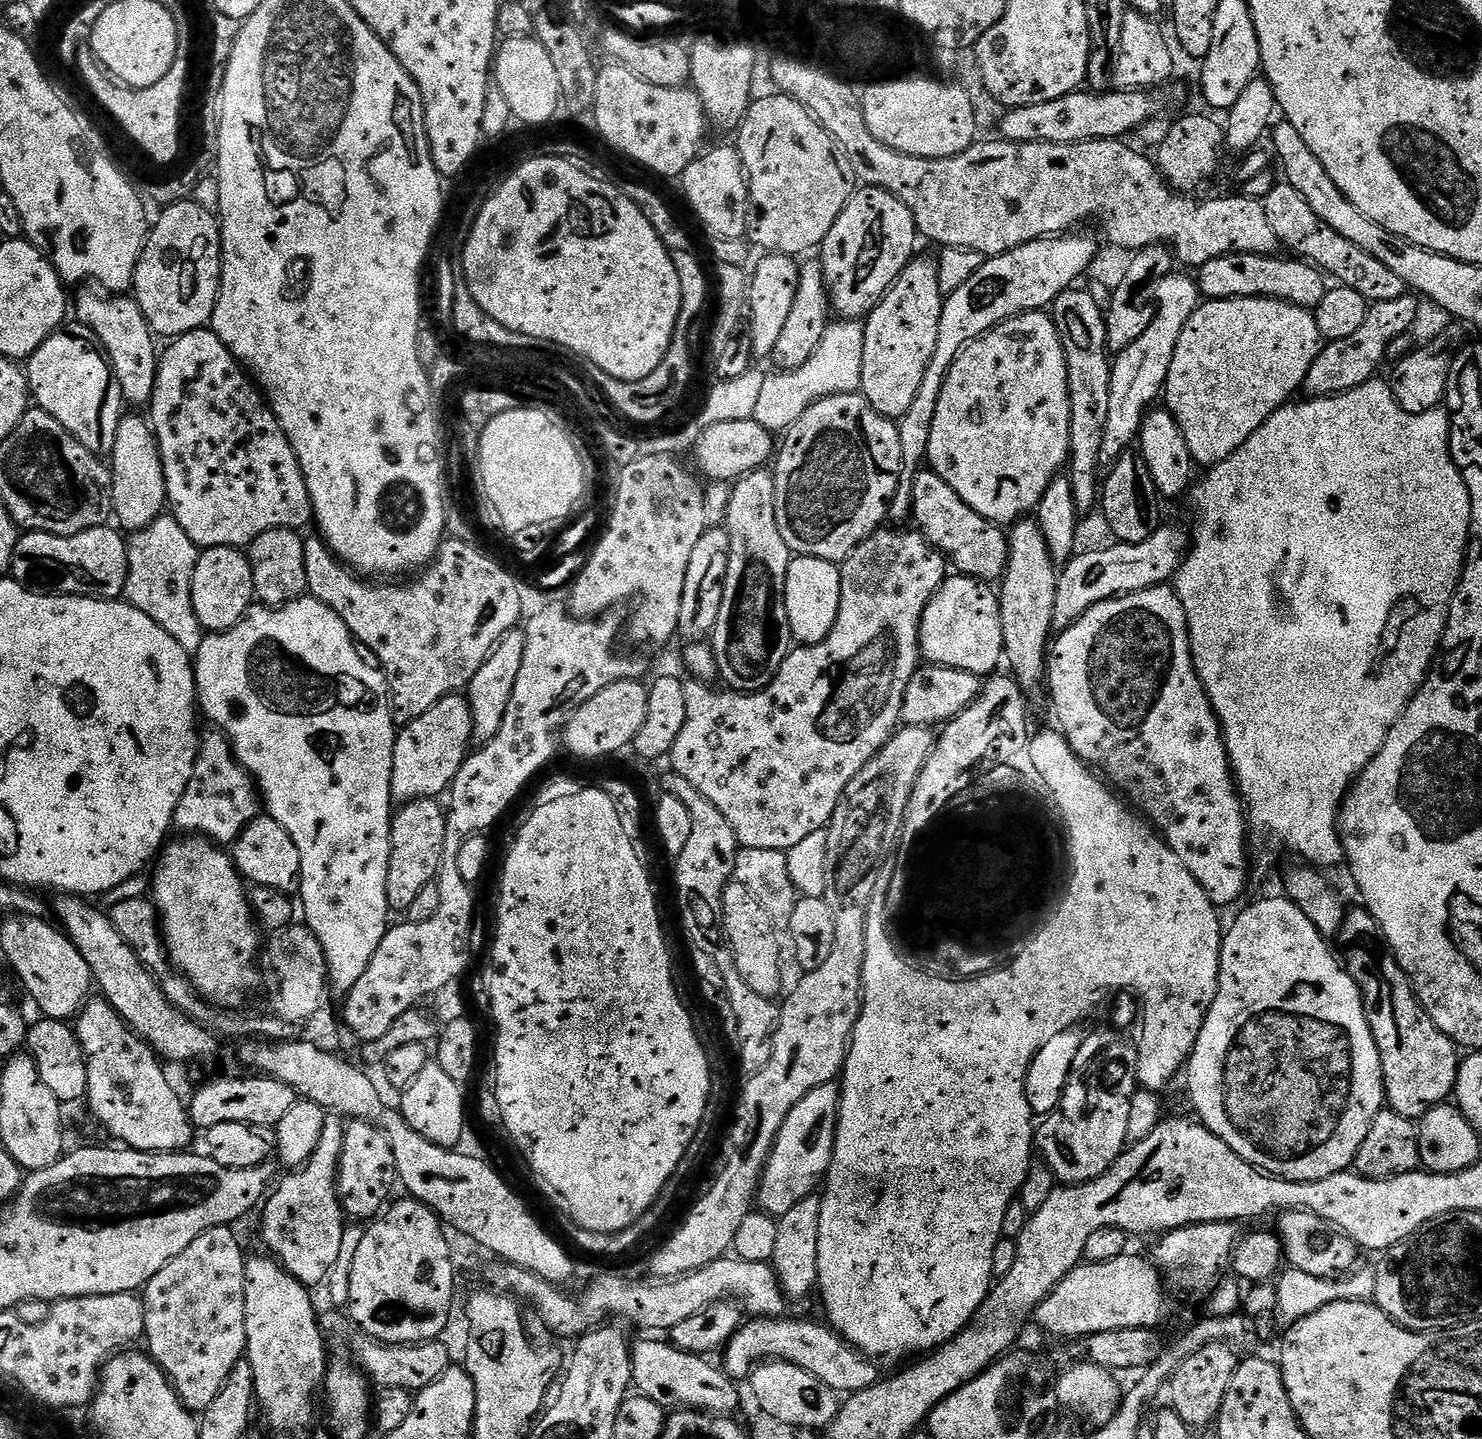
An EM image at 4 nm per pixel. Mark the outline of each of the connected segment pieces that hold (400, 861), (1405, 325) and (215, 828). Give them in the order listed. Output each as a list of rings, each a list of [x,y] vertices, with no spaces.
[[[439,799],[412,800],[392,818],[390,866],[386,874],[386,898],[393,913],[406,914],[419,892],[439,877],[446,846],[446,808]]]
[[[1406,294],[1402,298],[1394,298],[1391,302],[1378,302],[1369,307],[1366,319],[1362,321],[1362,327],[1350,338],[1338,338],[1327,341],[1321,347],[1318,358],[1314,358],[1314,366],[1306,374],[1302,385],[1305,397],[1319,398],[1322,396],[1337,396],[1343,392],[1354,390],[1362,386],[1367,380],[1373,379],[1383,360],[1389,359],[1388,347],[1394,341],[1401,339],[1412,328],[1416,320],[1416,300],[1412,294]]]
[[[208,730],[199,737],[196,749],[196,765],[194,774],[186,786],[186,794],[178,802],[178,810],[174,821],[177,829],[181,828],[184,834],[199,834],[220,846],[231,846],[235,844],[240,831],[261,811],[262,800],[258,795],[255,780],[252,779],[247,770],[236,760],[236,755],[232,752],[232,742],[219,730]]]

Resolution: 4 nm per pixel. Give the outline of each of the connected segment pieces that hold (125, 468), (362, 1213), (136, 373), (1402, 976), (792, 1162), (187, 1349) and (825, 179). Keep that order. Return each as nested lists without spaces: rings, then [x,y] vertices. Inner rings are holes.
[[[121,415],[118,435],[114,437],[114,450],[110,457],[112,469],[112,510],[114,520],[125,533],[141,532],[162,515],[165,515],[168,495],[166,478],[162,470],[160,447],[156,433],[147,419]]]
[[[352,1120],[344,1129],[342,1158],[336,1179],[336,1192],[340,1195],[345,1217],[356,1222],[368,1222],[379,1216],[389,1203],[392,1187],[397,1187],[397,1184],[394,1150],[384,1131],[367,1120]]]
[[[84,286],[74,296],[75,319],[94,330],[98,334],[98,342],[106,346],[106,354],[110,366],[120,383],[120,395],[123,403],[151,405],[156,375],[158,374],[157,337],[152,327],[146,322],[142,310],[136,305],[135,299],[128,294],[105,294],[103,291],[91,292],[91,287]]]
[[[1357,906],[1345,915],[1338,940],[1344,943],[1343,959],[1362,994],[1370,1030],[1378,1046],[1387,1107],[1407,1120],[1419,1121],[1455,1093],[1461,1061],[1456,1056],[1458,1046],[1438,1030],[1430,1014],[1420,1005],[1408,975],[1388,946],[1384,931],[1367,908]]]
[[[836,1082],[810,1090],[810,1094],[806,1094],[806,1098],[802,1098],[790,1114],[786,1114],[786,1122],[782,1122],[782,1130],[776,1135],[772,1152],[768,1155],[768,1165],[764,1167],[764,1176],[760,1179],[758,1204],[768,1215],[777,1218],[784,1216],[786,1210],[798,1206],[802,1198],[817,1191],[832,1164],[839,1117],[840,1086]]]
[[[228,1226],[206,1230],[194,1238],[178,1258],[170,1258],[170,1262],[166,1262],[166,1266],[162,1266],[162,1270],[158,1270],[142,1289],[147,1355],[168,1375],[180,1401],[193,1414],[203,1414],[210,1402],[222,1394],[230,1370],[234,1370],[236,1363],[246,1356],[246,1255],[232,1231]]]
[[[775,95],[764,96],[761,100],[756,98],[749,103],[748,113],[744,115],[744,123],[738,129],[734,144],[740,153],[740,161],[744,164],[748,178],[751,207],[760,211],[757,216],[755,213],[750,236],[764,247],[765,253],[780,252],[783,256],[796,258],[799,257],[799,252],[808,252],[815,244],[816,247],[823,245],[826,234],[848,203],[850,176],[838,155],[836,141],[819,120],[792,97]]]

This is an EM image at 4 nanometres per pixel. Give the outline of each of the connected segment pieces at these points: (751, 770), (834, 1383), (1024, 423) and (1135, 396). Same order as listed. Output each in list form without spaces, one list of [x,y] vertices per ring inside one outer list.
[[[882,526],[870,538],[866,538],[857,548],[851,552],[847,560],[843,561],[840,569],[840,581],[842,582],[842,594],[840,595],[840,609],[838,618],[830,630],[830,634],[822,642],[807,646],[793,647],[789,652],[786,662],[778,670],[774,682],[766,686],[761,692],[734,692],[712,688],[711,683],[691,678],[684,680],[686,690],[686,722],[678,733],[678,742],[674,742],[670,753],[671,771],[677,772],[686,782],[691,782],[694,787],[718,810],[722,810],[722,818],[730,822],[734,834],[738,838],[741,849],[753,848],[754,850],[776,850],[788,853],[798,842],[810,838],[810,834],[823,832],[828,823],[832,821],[834,810],[838,802],[844,797],[844,791],[850,786],[857,774],[866,766],[882,746],[890,739],[893,732],[897,731],[901,723],[900,711],[902,710],[902,698],[906,694],[906,686],[910,678],[915,674],[921,663],[920,655],[920,623],[922,614],[930,602],[930,598],[944,585],[950,572],[950,565],[943,554],[933,546],[930,541],[918,530],[912,532],[900,532],[896,526]]]
[[[752,1318],[741,1324],[740,1329],[728,1341],[723,1349],[722,1367],[733,1380],[740,1382],[742,1378],[751,1377],[756,1365],[766,1360],[785,1360],[806,1374],[814,1374],[826,1386],[830,1386],[838,1394],[851,1394],[858,1390],[866,1390],[881,1379],[882,1372],[875,1359],[869,1358],[853,1348],[839,1332],[827,1323],[815,1324],[812,1320],[788,1320],[789,1318]]]
[[[1037,310],[1024,312],[1020,316],[1011,316],[960,351],[958,358],[952,363],[946,374],[942,394],[938,394],[938,410],[934,414],[934,427],[930,430],[927,463],[930,465],[931,471],[938,473],[960,495],[962,502],[966,502],[975,512],[982,514],[994,524],[1011,526],[1017,520],[1035,513],[1036,507],[1040,505],[1042,494],[1046,494],[1046,486],[1050,486],[1052,479],[1061,475],[1062,469],[1067,465],[1069,450],[1070,390],[1066,374],[1066,354],[1062,350],[1062,342],[1056,324],[1047,311]]]
[[[1174,270],[1169,276],[1162,278],[1162,282],[1158,282],[1154,301],[1156,316],[1150,326],[1146,326],[1142,338],[1138,338],[1134,346],[1126,346],[1126,350],[1122,350],[1112,360],[1110,415],[1106,422],[1106,435],[1102,438],[1101,461],[1114,461],[1137,443],[1140,429],[1144,426],[1144,418],[1155,405],[1152,403],[1161,399],[1164,383],[1170,374],[1170,362],[1178,346],[1178,338],[1182,338],[1186,322],[1190,322],[1194,310],[1202,300],[1199,283],[1193,277],[1191,280],[1183,274],[1188,275]]]

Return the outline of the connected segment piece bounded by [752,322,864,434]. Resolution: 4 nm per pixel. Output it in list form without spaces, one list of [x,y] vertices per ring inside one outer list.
[[[832,322],[822,334],[822,342],[818,342],[818,350],[810,354],[810,358],[801,368],[795,370],[776,370],[776,373],[765,375],[762,382],[762,391],[758,393],[758,403],[754,405],[752,419],[773,434],[783,434],[792,427],[794,422],[814,402],[818,402],[827,396],[834,394],[846,394],[847,392],[860,392],[860,379],[862,378],[862,346],[864,345],[863,327],[852,322]]]

